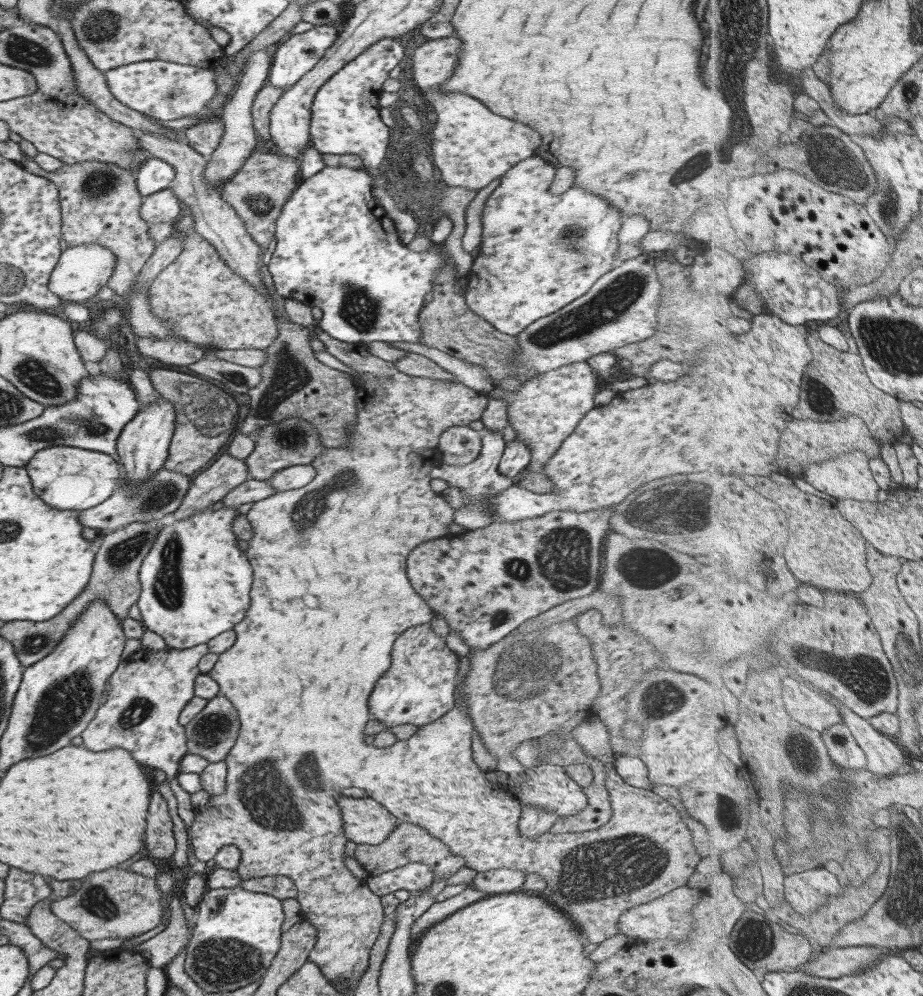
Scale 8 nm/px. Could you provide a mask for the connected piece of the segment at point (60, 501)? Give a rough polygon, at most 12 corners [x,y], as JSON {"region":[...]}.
{"region":[[52,446],[25,465],[34,493],[58,510],[105,502],[120,463]]}

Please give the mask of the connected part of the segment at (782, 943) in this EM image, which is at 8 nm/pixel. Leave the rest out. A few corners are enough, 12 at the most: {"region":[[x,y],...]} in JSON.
{"region":[[776,923],[776,946],[753,970],[798,971],[814,946]]}

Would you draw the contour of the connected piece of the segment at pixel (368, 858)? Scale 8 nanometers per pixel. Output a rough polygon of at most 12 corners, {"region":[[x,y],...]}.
{"region":[[400,823],[354,858],[370,876],[410,862],[436,878],[466,868],[466,859],[422,826]]}

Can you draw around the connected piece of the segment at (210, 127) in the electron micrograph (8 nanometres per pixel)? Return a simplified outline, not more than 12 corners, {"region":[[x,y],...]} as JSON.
{"region":[[211,120],[182,131],[184,142],[204,157],[217,150],[224,120]]}

